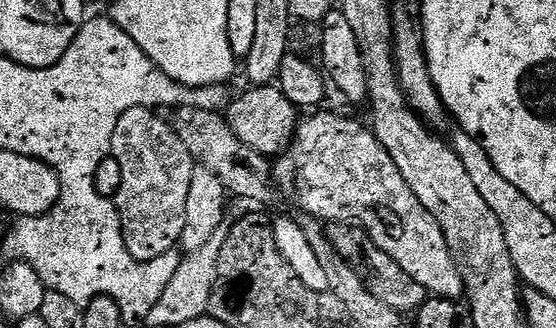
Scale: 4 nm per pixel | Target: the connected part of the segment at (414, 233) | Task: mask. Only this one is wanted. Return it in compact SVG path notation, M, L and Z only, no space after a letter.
M315 111L298 122L295 127L295 136L290 145L278 154L277 160L273 165L273 181L279 189L296 205L300 210L300 214L308 217L315 217L318 221L330 223L332 221L349 221L361 226L366 233L371 236L373 243L381 251L385 251L385 255L389 255L401 267L401 271L405 271L413 279L417 279L417 283L421 283L421 287L427 289L428 294L432 297L446 297L448 299L459 299L464 296L463 276L459 274L459 268L455 262L455 257L451 253L449 243L445 239L445 235L441 231L441 227L437 223L437 219L433 219L433 215L429 215L429 211L425 211L425 207L421 207L421 199L417 199L417 195L413 195L413 187L409 187L409 183L405 183L405 175L401 175L401 171L397 171L397 163L393 163L393 159L389 155L389 151L385 151L385 147L381 147L381 143L374 135L374 132L366 124L363 125L359 121L354 121L351 117L342 117L339 113L319 113L323 111Z

